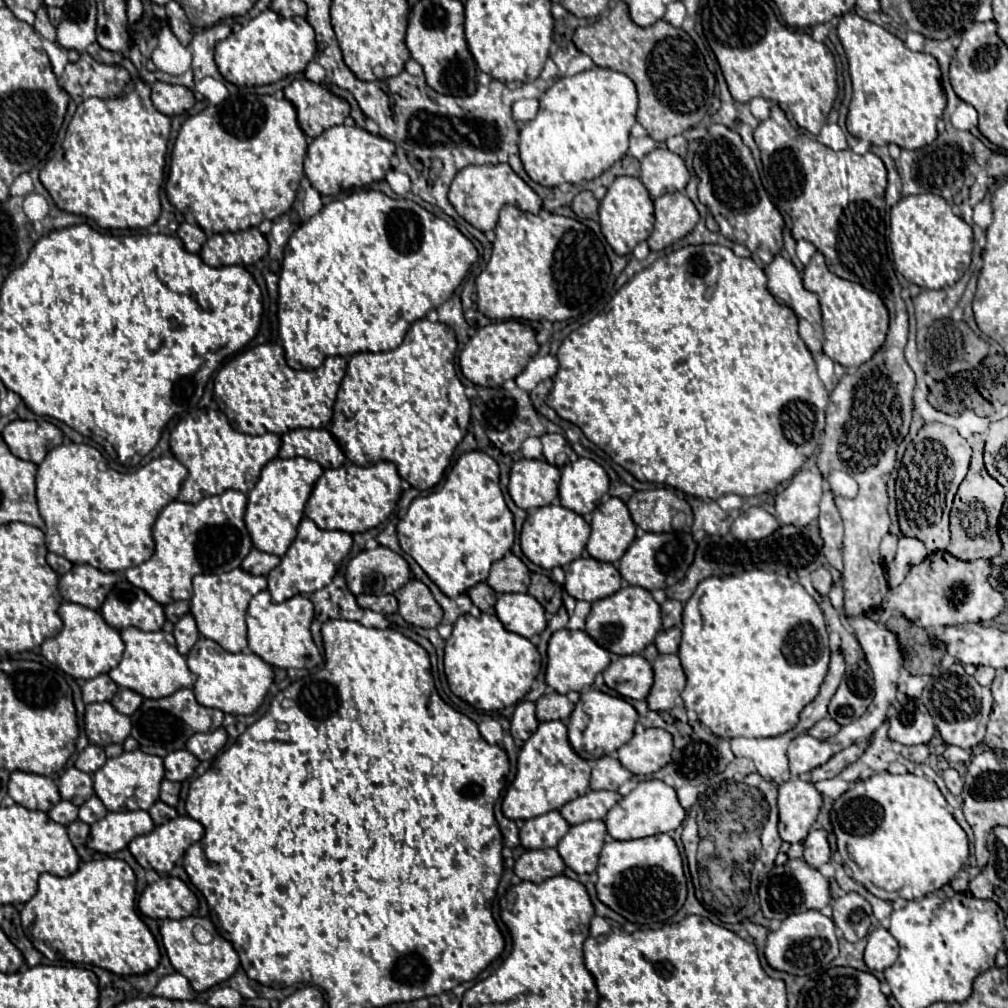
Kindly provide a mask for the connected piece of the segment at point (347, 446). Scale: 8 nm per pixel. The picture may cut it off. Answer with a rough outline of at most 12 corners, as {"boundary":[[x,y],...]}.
{"boundary":[[422,318],[348,360],[350,462],[440,482],[470,424],[454,330]]}

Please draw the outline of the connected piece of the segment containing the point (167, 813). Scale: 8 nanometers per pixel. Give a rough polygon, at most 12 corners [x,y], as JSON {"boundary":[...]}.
{"boundary":[[160,802],[148,810],[156,826],[176,818],[172,806]]}

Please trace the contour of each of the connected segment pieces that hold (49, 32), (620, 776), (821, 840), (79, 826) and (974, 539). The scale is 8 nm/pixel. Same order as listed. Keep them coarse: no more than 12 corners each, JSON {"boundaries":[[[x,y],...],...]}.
{"boundaries":[[[44,6],[36,12],[34,30],[46,40],[56,40]],[[614,756],[594,762],[590,790],[616,792],[632,774]],[[812,828],[804,840],[804,862],[820,868],[830,860],[822,828]],[[80,820],[70,822],[70,842],[76,848],[86,844],[90,826]],[[982,444],[950,512],[954,558],[1002,550],[1004,488],[986,474]]]}

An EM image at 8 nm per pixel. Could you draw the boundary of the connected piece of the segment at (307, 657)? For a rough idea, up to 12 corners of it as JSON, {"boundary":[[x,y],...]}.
{"boundary":[[258,592],[248,648],[276,668],[314,668],[312,602]]}

